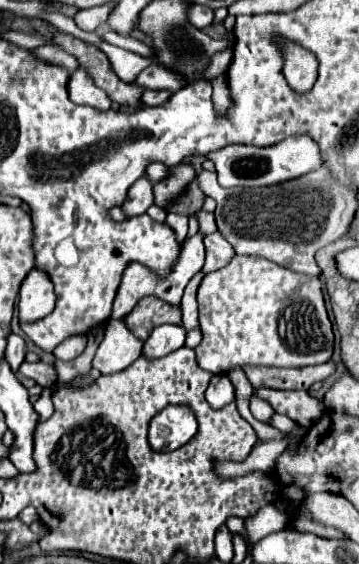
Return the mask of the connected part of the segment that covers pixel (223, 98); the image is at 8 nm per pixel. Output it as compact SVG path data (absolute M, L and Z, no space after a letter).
M219 77L213 81L213 101L215 101L215 109L225 113L227 107L231 105L231 99L229 99L229 93L227 93L227 83L225 83L225 77Z

